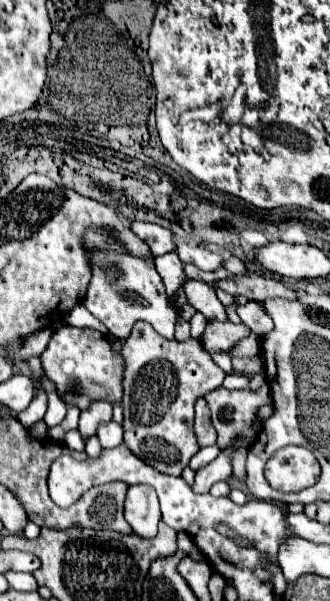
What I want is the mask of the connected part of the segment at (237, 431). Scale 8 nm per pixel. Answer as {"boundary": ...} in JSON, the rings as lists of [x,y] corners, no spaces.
{"boundary":[[[263,385],[259,391],[251,391],[251,389],[241,389],[241,391],[229,391],[225,387],[219,387],[215,391],[211,391],[205,397],[209,409],[211,409],[211,423],[217,431],[217,447],[223,451],[231,445],[235,445],[235,451],[231,455],[231,465],[233,465],[233,475],[237,479],[243,479],[243,471],[245,471],[245,459],[249,453],[249,445],[255,441],[257,437],[257,411],[263,405],[271,405],[271,389],[267,385]]]}

